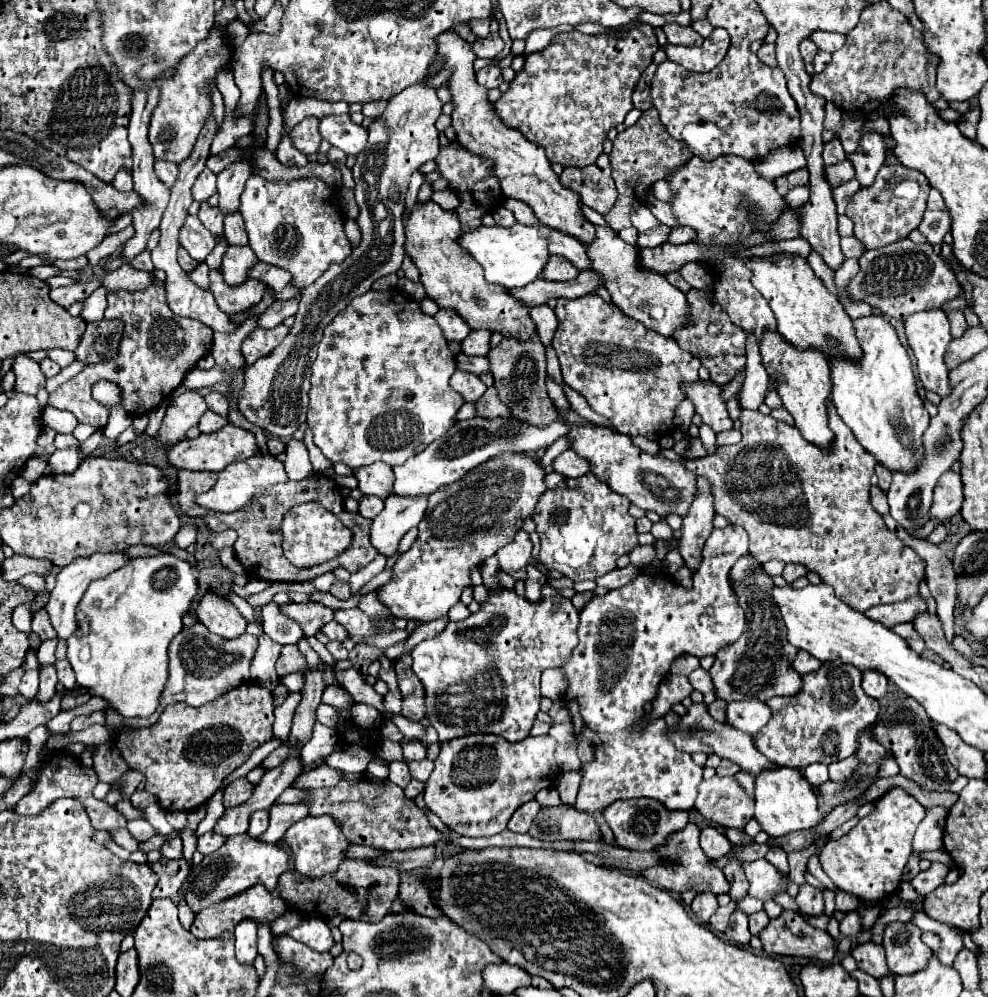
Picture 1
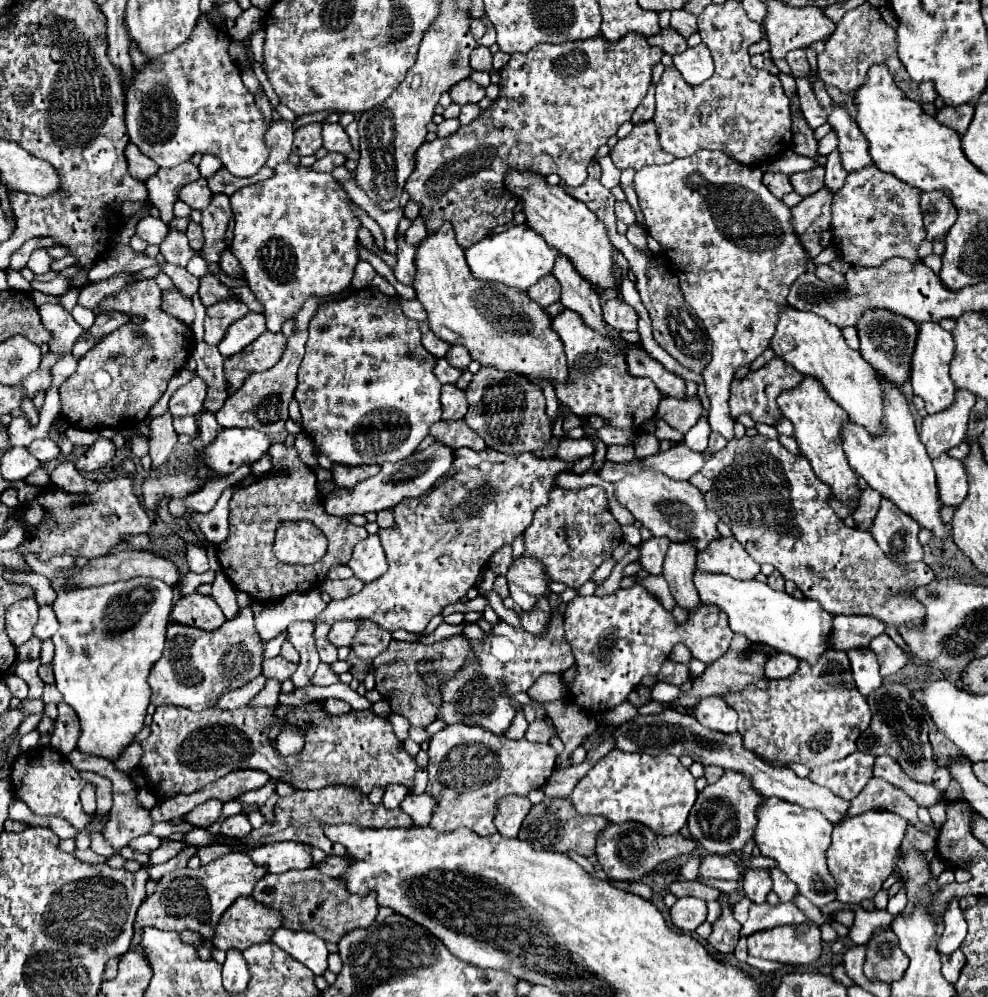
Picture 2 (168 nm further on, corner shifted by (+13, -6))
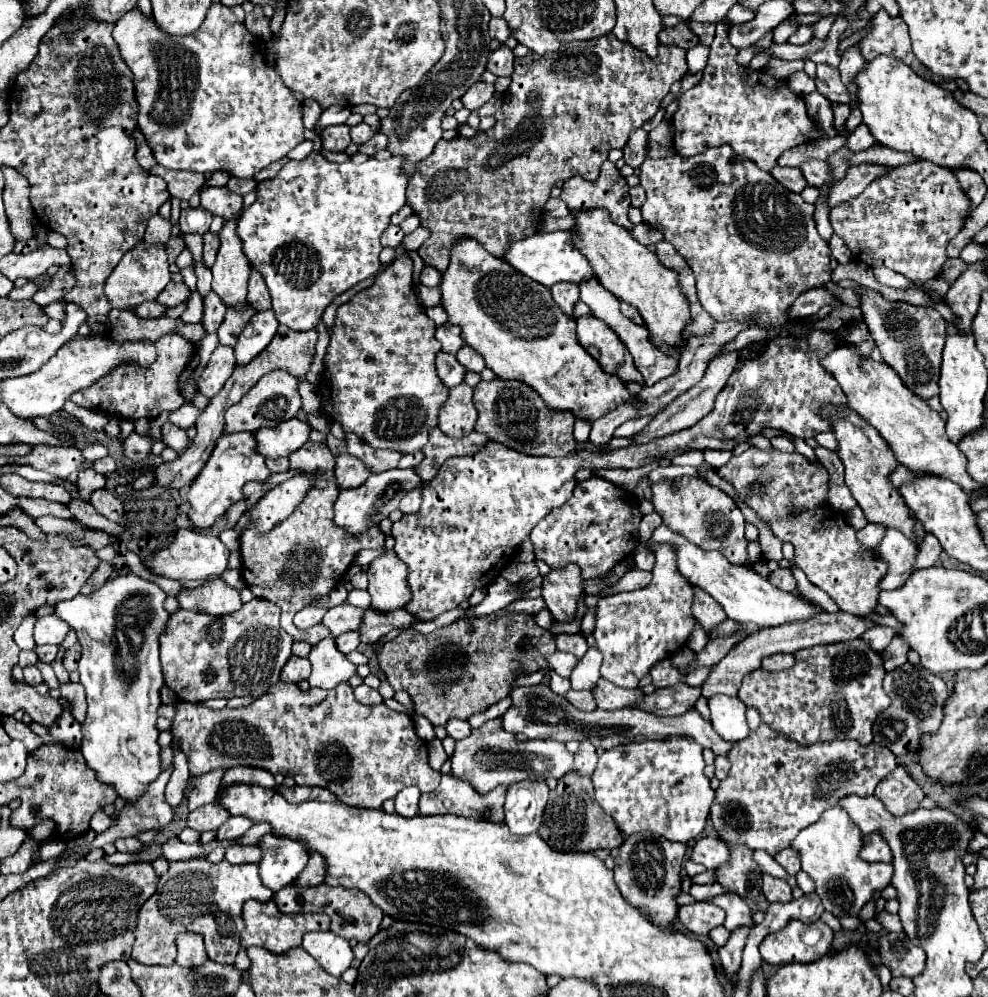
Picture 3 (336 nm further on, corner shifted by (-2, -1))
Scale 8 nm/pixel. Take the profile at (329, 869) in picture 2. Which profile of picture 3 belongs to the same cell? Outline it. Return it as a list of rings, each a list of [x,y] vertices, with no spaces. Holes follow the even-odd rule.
[[[313,855],[307,863],[307,867],[301,871],[301,875],[295,879],[295,883],[301,887],[307,885],[319,885],[323,881],[323,859]]]

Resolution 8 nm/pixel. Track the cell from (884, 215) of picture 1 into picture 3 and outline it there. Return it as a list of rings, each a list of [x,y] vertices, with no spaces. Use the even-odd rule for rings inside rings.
[[[917,161],[891,169],[887,175],[883,175],[883,179],[875,179],[875,183],[871,183],[871,187],[867,187],[859,197],[833,207],[831,225],[851,249],[855,261],[869,267],[889,267],[915,283],[927,283],[929,279],[939,277],[941,267],[947,261],[945,247],[963,229],[969,213],[971,201],[961,189],[953,171],[947,167],[937,167],[931,161]]]

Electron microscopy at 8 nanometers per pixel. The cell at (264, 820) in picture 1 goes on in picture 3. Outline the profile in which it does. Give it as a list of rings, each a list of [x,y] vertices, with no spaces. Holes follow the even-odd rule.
[[[229,817],[229,819],[217,829],[215,839],[217,839],[217,841],[223,841],[223,839],[237,839],[237,837],[241,837],[249,827],[251,827],[251,823],[247,823],[247,819]]]

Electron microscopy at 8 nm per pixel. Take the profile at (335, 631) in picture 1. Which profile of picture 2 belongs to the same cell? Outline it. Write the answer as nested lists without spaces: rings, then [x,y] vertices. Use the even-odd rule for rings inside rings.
[[[342,620],[342,622],[336,622],[336,624],[330,628],[326,640],[328,640],[330,644],[334,644],[336,648],[340,648],[340,646],[350,646],[354,634],[356,634],[356,622],[352,622],[352,620]]]

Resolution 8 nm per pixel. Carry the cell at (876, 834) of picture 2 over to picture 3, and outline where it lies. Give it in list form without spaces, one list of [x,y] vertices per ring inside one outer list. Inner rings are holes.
[[[865,835],[861,855],[867,861],[891,861],[891,849],[883,843],[883,839],[879,839],[879,835]]]

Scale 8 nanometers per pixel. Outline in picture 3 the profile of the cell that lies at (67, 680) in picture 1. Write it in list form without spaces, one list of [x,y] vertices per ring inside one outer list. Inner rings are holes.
[[[75,643],[73,647],[69,647],[69,649],[67,649],[65,659],[63,659],[63,663],[65,663],[65,667],[67,667],[67,671],[69,671],[69,673],[77,669],[79,657],[81,657],[81,645],[79,645],[79,643]]]

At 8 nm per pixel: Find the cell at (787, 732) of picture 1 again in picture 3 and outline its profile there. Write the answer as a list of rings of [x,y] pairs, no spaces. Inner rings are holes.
[[[851,639],[851,641],[801,649],[793,657],[795,657],[795,665],[791,669],[783,669],[783,671],[755,669],[747,673],[739,689],[739,699],[745,705],[757,707],[761,713],[761,721],[767,723],[771,729],[783,731],[789,739],[795,739],[801,745],[831,741],[831,739],[857,739],[863,745],[871,743],[873,741],[871,727],[875,715],[879,715],[879,711],[887,709],[889,705],[889,697],[881,685],[885,677],[885,669],[879,653],[873,651],[863,639]],[[833,673],[847,673],[847,679],[835,677]]]

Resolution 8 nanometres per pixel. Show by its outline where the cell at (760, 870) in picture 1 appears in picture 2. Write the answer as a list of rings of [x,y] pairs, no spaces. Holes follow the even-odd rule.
[[[708,854],[702,858],[700,876],[718,878],[718,880],[740,880],[740,868],[728,858],[718,854]]]

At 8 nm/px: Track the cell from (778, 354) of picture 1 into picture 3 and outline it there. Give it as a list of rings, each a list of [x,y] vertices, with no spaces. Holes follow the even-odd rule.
[[[823,407],[823,415],[835,423],[833,433],[839,441],[839,457],[845,465],[845,483],[851,489],[853,497],[857,499],[859,507],[865,511],[865,517],[869,523],[883,525],[885,529],[897,529],[905,537],[915,539],[915,521],[911,517],[909,507],[905,505],[903,497],[899,495],[899,489],[891,485],[889,475],[899,465],[891,447],[881,439],[881,435],[875,431],[875,427],[867,425],[855,411],[847,407]]]

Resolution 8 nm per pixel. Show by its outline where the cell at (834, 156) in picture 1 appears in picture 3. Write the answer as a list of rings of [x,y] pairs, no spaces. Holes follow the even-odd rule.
[[[813,91],[809,95],[803,97],[805,105],[807,105],[807,113],[825,129],[827,137],[835,135],[833,129],[833,109],[831,109],[831,101],[825,99],[819,91]]]

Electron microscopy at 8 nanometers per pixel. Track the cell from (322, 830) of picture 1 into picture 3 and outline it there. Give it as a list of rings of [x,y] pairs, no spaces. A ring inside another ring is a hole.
[[[265,835],[259,845],[263,849],[259,875],[263,885],[273,893],[291,885],[309,861],[307,855],[303,855],[303,847],[299,847],[297,843],[279,843],[279,855],[267,851],[269,845],[275,847],[275,839],[271,839],[271,835]]]

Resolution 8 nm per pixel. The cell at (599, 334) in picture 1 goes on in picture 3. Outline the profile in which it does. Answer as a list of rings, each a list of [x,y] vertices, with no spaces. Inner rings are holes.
[[[583,315],[577,321],[577,341],[593,359],[599,361],[603,371],[615,373],[623,381],[637,381],[643,383],[643,377],[639,375],[631,353],[621,343],[615,331],[607,327],[607,323],[599,321],[597,317]]]

